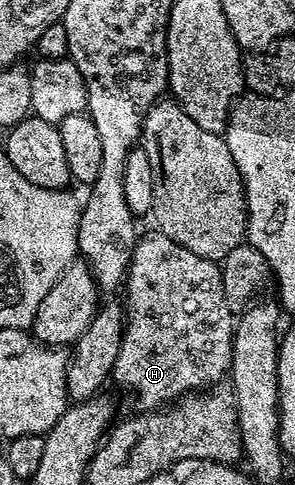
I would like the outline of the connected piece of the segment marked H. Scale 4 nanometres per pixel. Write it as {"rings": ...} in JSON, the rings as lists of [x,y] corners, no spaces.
{"rings":[[[157,231],[139,236],[134,251],[130,255],[130,268],[124,278],[124,324],[120,355],[112,374],[113,384],[127,389],[146,411],[153,411],[167,403],[193,394],[206,391],[230,372],[233,355],[233,339],[236,317],[230,312],[224,299],[222,271],[217,261],[209,261],[200,255],[180,247],[176,239]]]}

